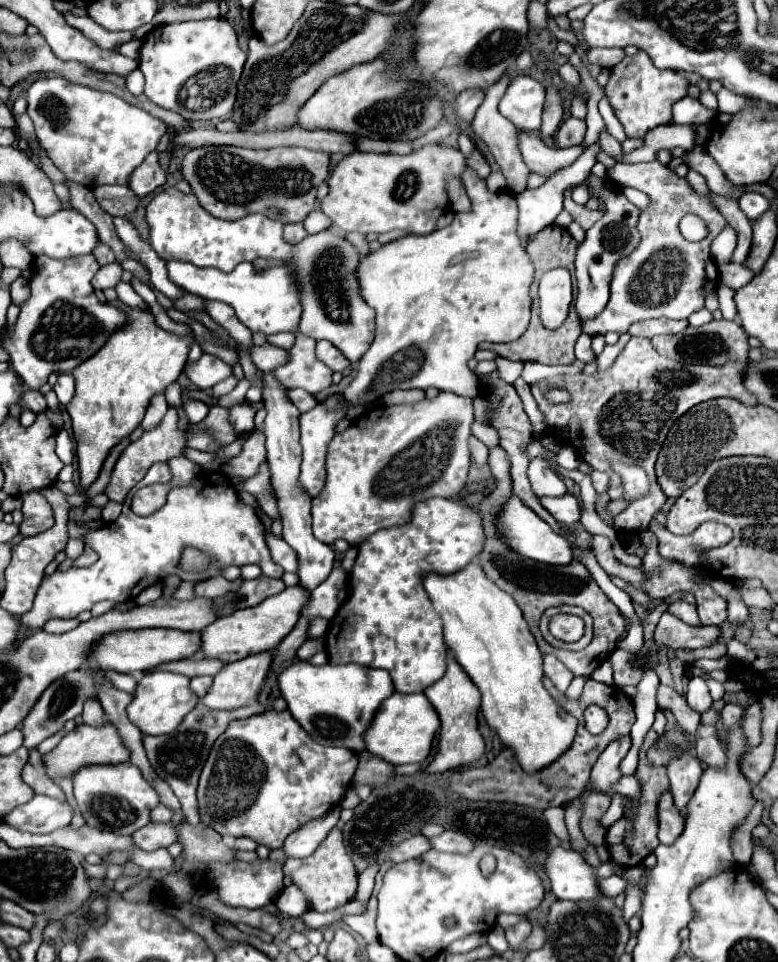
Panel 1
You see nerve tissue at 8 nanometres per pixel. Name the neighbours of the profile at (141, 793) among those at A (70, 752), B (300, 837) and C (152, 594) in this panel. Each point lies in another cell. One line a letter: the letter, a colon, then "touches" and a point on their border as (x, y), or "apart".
A: touches (98, 764)
B: apart
C: apart

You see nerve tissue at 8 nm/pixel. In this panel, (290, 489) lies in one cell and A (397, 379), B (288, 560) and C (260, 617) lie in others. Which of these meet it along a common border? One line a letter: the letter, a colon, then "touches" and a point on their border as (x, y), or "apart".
A: touches (301, 459)
B: touches (292, 550)
C: touches (303, 588)

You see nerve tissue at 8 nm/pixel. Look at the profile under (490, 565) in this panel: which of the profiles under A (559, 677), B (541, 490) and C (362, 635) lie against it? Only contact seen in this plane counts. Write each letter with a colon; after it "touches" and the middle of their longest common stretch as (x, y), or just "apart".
A: touches (560, 661)
B: apart
C: touches (483, 533)

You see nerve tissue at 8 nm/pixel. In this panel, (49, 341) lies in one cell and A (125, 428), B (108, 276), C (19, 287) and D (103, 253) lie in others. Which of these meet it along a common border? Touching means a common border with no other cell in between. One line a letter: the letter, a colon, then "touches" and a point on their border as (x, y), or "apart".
A: touches (107, 338)
B: touches (92, 277)
C: touches (28, 295)
D: touches (96, 259)

